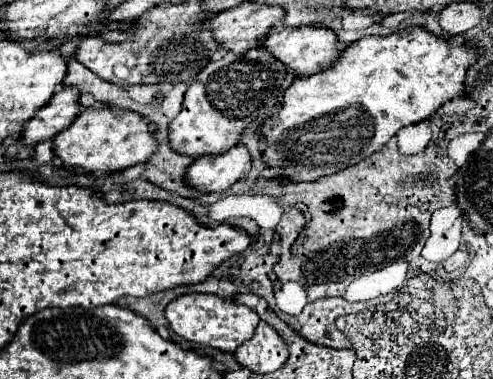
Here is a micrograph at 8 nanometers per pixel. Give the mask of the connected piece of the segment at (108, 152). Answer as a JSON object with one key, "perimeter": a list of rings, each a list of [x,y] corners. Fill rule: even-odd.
{"perimeter":[[[87,107],[87,109],[83,109],[83,113],[79,117],[75,117],[75,121],[67,129],[59,131],[57,137],[53,139],[53,153],[55,153],[55,157],[61,159],[63,167],[83,169],[85,173],[95,173],[95,171],[115,173],[115,171],[123,171],[127,167],[133,167],[137,163],[145,163],[145,159],[149,159],[149,155],[153,153],[153,147],[157,147],[157,139],[153,139],[153,133],[149,129],[149,121],[133,111],[117,111],[113,107]]]}

